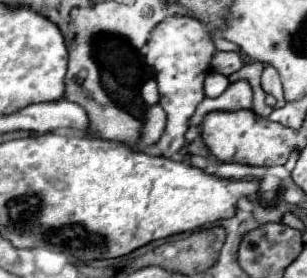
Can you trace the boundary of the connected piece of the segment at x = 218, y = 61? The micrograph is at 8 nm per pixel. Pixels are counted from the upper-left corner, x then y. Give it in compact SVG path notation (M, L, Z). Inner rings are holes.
M218 51L210 63L212 71L216 73L222 73L222 75L232 75L234 71L238 71L242 67L242 57L240 53L226 53L226 51Z

